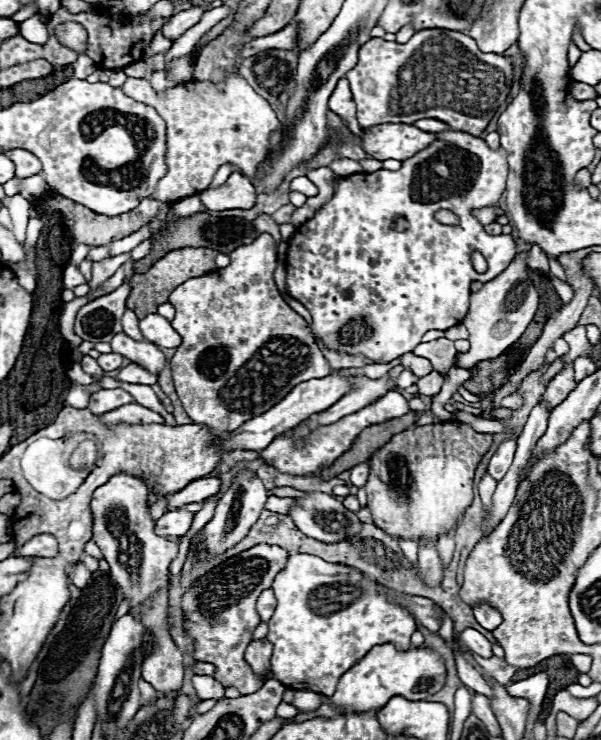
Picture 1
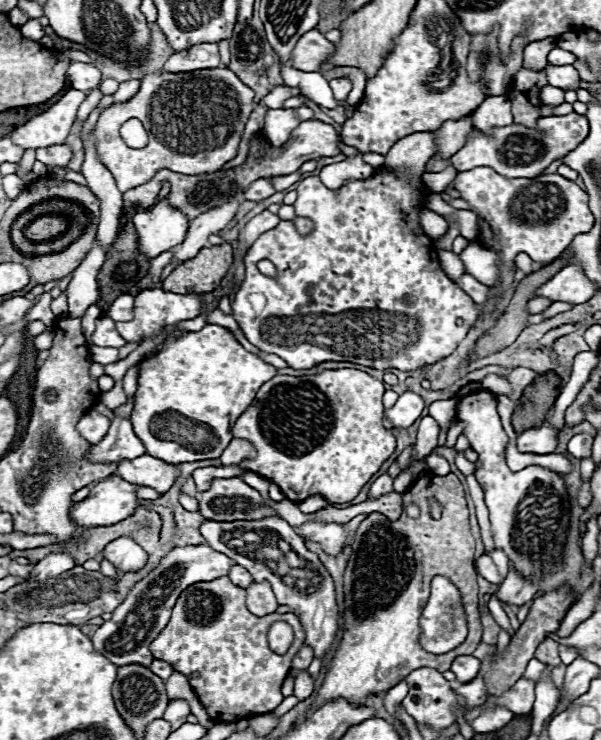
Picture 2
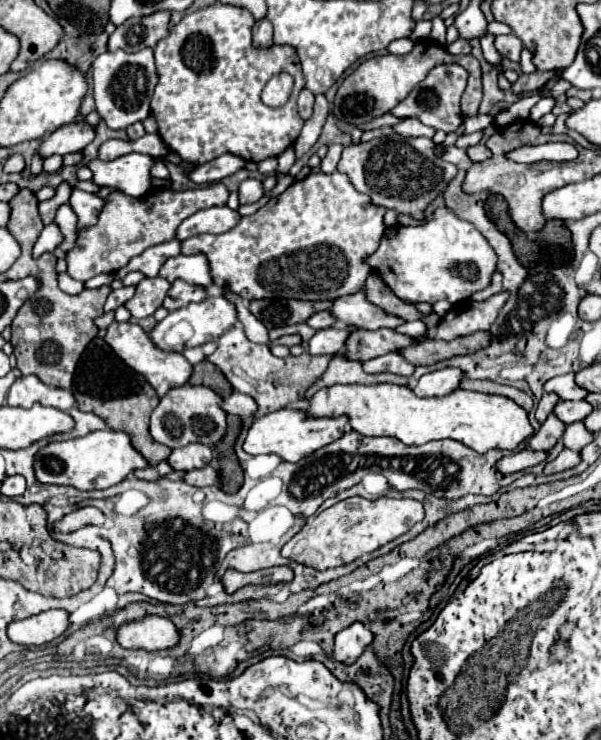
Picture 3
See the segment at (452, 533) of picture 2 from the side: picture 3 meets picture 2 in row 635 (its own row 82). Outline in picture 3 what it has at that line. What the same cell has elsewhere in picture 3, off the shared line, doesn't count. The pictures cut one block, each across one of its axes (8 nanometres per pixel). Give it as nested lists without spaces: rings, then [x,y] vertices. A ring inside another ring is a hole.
[[[422,40],[414,44],[414,50],[410,54],[404,56],[394,56],[394,54],[384,54],[384,56],[376,56],[370,58],[366,62],[362,62],[338,88],[334,104],[332,104],[332,112],[340,122],[350,122],[350,124],[366,124],[372,118],[378,118],[382,114],[388,114],[394,106],[398,106],[408,94],[410,90],[420,84],[426,74],[438,66],[438,64],[460,64],[470,72],[468,78],[468,86],[466,92],[462,96],[462,112],[464,116],[472,116],[478,112],[480,100],[482,100],[482,70],[478,60],[468,54],[468,56],[452,56],[446,46],[434,42],[434,40]]]

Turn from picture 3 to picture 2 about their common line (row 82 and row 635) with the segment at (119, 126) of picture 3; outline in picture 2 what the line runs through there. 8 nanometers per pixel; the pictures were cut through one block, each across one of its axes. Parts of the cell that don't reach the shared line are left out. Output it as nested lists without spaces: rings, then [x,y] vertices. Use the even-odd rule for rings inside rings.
[[[180,546],[172,548],[160,564],[150,570],[142,580],[134,584],[128,592],[126,600],[112,612],[112,618],[106,620],[92,636],[94,648],[106,656],[112,664],[146,664],[150,666],[152,654],[148,650],[150,642],[158,636],[158,632],[168,624],[172,606],[176,604],[182,590],[196,582],[210,582],[218,576],[226,576],[234,562],[222,554],[212,550],[210,546]]]

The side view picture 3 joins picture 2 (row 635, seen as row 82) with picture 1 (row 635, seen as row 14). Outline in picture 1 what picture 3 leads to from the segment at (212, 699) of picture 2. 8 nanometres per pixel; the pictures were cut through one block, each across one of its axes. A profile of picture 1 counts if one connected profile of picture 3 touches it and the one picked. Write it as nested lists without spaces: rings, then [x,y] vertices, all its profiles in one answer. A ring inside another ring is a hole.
[[[258,544],[246,552],[240,552],[238,556],[220,562],[208,574],[194,580],[194,584],[186,588],[180,602],[180,610],[184,614],[184,634],[194,642],[192,658],[214,664],[214,678],[224,688],[236,688],[242,696],[256,692],[268,680],[268,676],[254,674],[254,670],[246,664],[242,652],[244,646],[250,644],[254,628],[260,624],[256,598],[262,590],[272,586],[274,576],[284,568],[286,560],[288,552],[280,546]]]

